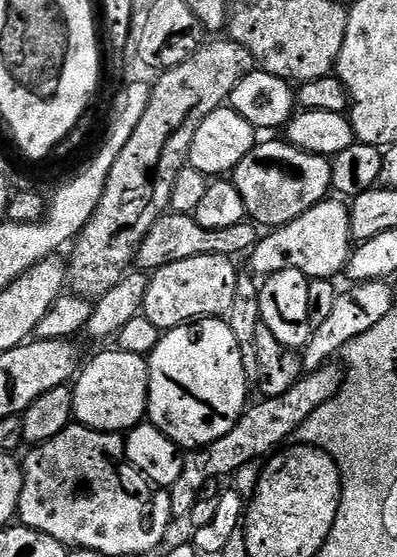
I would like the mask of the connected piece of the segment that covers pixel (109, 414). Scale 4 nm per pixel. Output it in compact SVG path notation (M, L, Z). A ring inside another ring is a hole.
M112 352L99 354L76 378L71 389L73 415L88 429L125 435L142 424L149 412L149 363L134 353Z

